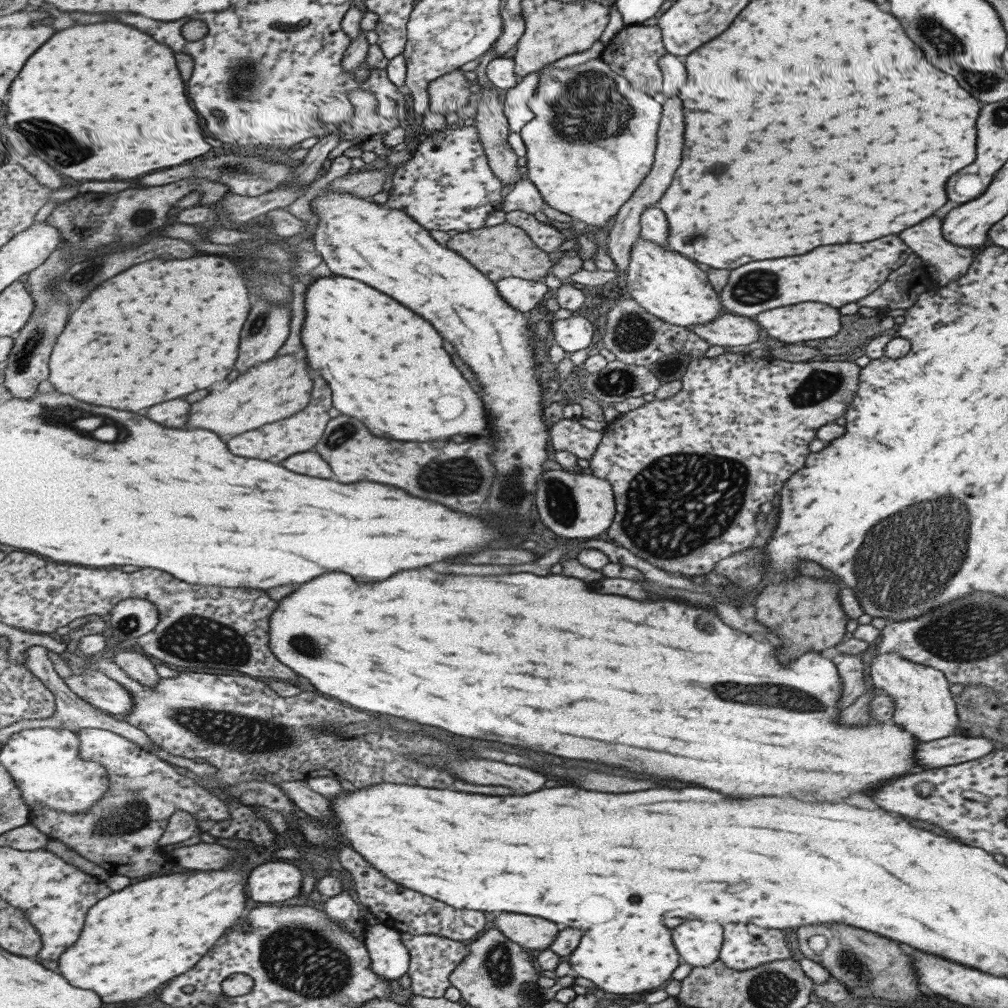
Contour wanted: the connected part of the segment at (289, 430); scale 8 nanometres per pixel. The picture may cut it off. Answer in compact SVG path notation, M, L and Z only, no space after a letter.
M315 376L315 388L311 390L311 400L307 404L307 408L303 408L301 412L297 412L295 416L279 419L277 422L253 430L253 432L245 432L241 436L230 438L226 444L229 452L243 456L246 458L261 458L261 460L273 460L273 462L283 462L287 460L291 454L295 452L307 452L313 450L317 446L317 442L321 440L321 436L325 434L325 428L331 420L331 410L333 410L333 400L331 400L331 388L323 378Z

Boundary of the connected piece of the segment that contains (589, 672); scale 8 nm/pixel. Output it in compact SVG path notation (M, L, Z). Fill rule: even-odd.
M419 568L419 570L411 570L411 572L405 570L399 576L393 576L391 580L379 582L377 586L361 586L361 584L357 584L353 580L353 576L343 574L343 572L335 572L335 574L325 574L325 576L317 578L317 580L311 580L311 584L303 584L295 594L291 594L281 604L277 604L277 612L273 614L270 624L270 647L283 664L286 664L289 668L292 668L295 672L307 678L322 694L361 708L361 710L391 714L391 716L399 716L403 720L409 718L411 722L417 722L417 724L435 726L433 728L434 731L437 731L437 728L443 728L447 732L461 734L461 736L467 736L467 738L495 740L495 742L505 742L505 744L513 744L513 746L525 746L529 750L539 750L539 746L541 746L541 752L557 754L557 756L563 756L563 758L573 758L573 760L587 760L589 758L589 762L597 762L597 764L603 760L603 764L607 764L607 766L617 766L619 764L621 768L629 768L635 774L649 774L649 776L653 774L659 780L677 780L677 782L687 782L687 784L701 786L701 788L713 788L713 790L717 790L717 792L721 792L725 796L731 796L731 798L797 794L797 796L791 796L791 798L801 800L801 802L837 802L837 800L847 798L849 794L865 794L865 792L881 786L883 780L887 782L887 780L891 780L895 776L909 774L915 768L913 752L915 752L917 740L913 740L913 736L909 736L905 730L897 728L897 724L893 724L893 722L883 722L883 724L873 724L873 726L839 726L837 724L837 714L839 712L835 710L833 704L841 698L842 684L840 688L838 685L840 684L840 676L838 675L836 666L831 662L827 654L805 652L803 656L799 656L799 658L796 658L793 662L789 662L789 664L777 664L775 646L763 634L741 634L741 632L729 628L729 626L725 626L721 620L717 620L717 616L713 616L711 610L709 608L695 608L695 606L689 606L689 604L683 604L683 602L675 602L675 600L655 598L655 600L641 600L639 602L639 600L633 600L629 596L599 594L599 592L591 592L589 588L585 590L585 582L583 580L569 578L569 576L563 576L563 574L537 576L537 574L531 574L531 572L521 572L521 574L509 574L509 576L445 576L445 574L433 572L431 568ZM703 612L707 612L705 616L711 616L711 624L713 624L711 628L707 628L707 626L703 626L703 624L697 622L697 618ZM295 636L299 636L299 640L297 640L297 652L295 652L295 646L293 646L293 638Z

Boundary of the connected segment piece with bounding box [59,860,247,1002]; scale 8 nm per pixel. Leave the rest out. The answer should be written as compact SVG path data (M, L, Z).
M233 862L229 868L217 872L185 872L159 876L133 884L113 896L101 900L88 912L83 936L73 948L69 947L59 960L59 973L76 988L95 990L105 1002L137 1000L151 990L165 986L171 978L195 968L201 958L219 942L219 938L235 926L247 908L247 878L243 874L245 862Z

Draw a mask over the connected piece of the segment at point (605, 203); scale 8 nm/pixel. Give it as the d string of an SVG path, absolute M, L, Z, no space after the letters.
M601 58L593 59L573 69L557 69L557 67L546 66L541 73L536 93L528 105L536 114L535 118L528 122L520 133L528 150L526 154L527 163L525 165L528 178L537 185L544 201L551 208L560 210L585 224L589 224L589 226L605 227L611 219L616 218L621 207L632 199L634 192L644 183L645 178L652 171L654 163L653 150L656 150L655 130L657 130L657 122L660 122L659 114L662 114L663 106L659 106L651 95L647 96L645 91L637 90L635 92L628 77L621 76L621 73L615 72L609 67L608 62L603 61Z

